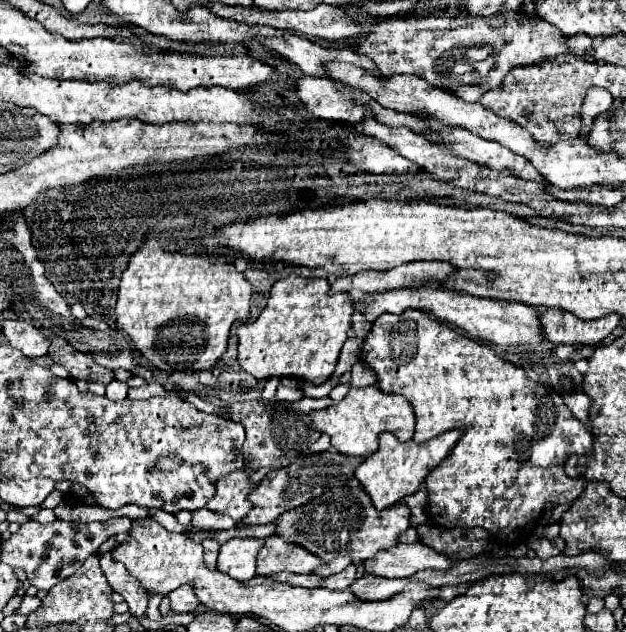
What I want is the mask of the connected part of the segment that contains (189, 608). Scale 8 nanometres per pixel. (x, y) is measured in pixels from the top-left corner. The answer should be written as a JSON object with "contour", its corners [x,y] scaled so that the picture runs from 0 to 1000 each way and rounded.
{"contour":[[[296,924],[283,934],[276,934],[270,940],[270,949],[273,949],[273,968],[280,968],[280,972],[308,972],[318,962],[318,949],[308,940],[305,924]]]}

